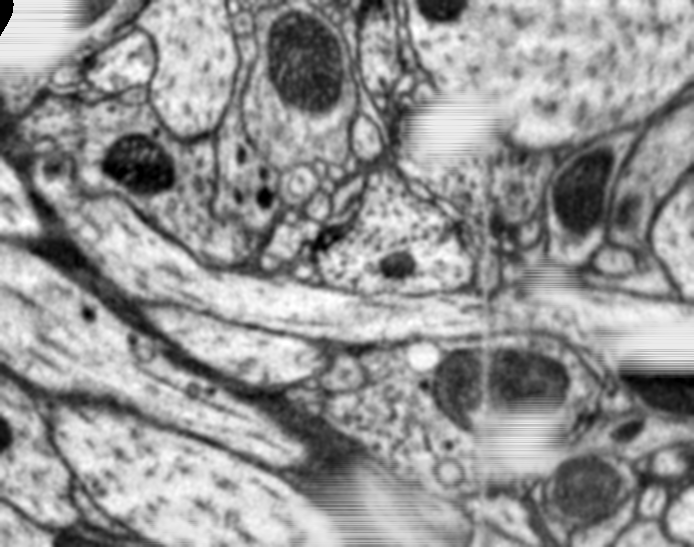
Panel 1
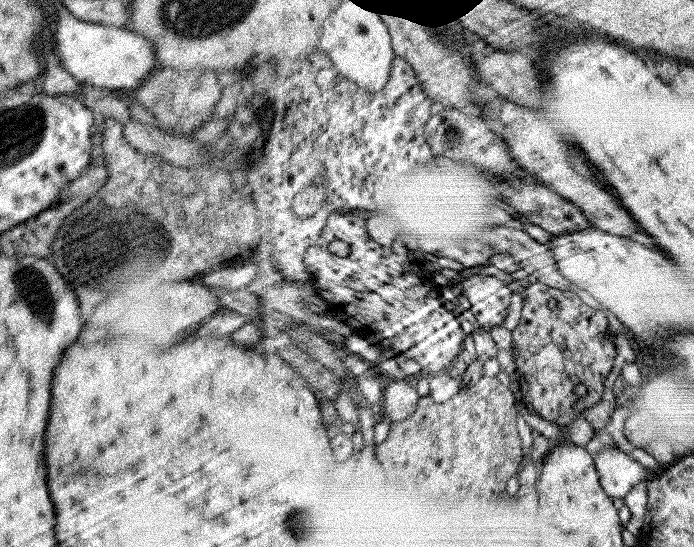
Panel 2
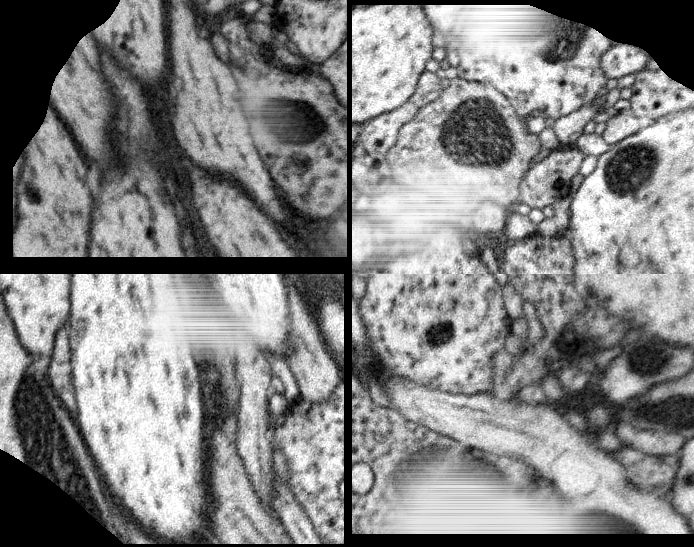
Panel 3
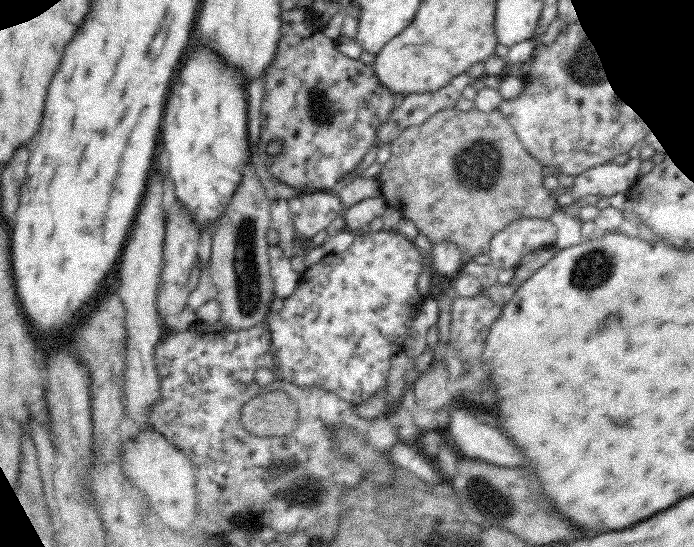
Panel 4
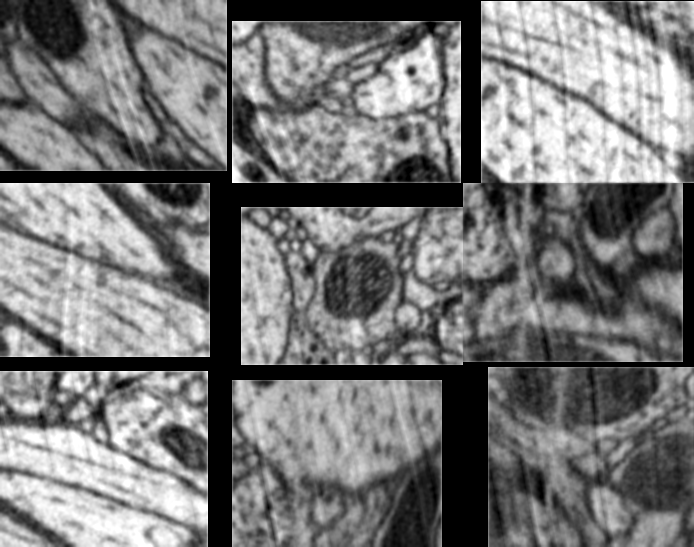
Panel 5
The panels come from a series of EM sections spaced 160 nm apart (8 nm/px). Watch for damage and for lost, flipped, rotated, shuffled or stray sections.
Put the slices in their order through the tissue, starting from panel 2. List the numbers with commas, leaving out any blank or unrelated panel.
2, 4, 3, 1, 5

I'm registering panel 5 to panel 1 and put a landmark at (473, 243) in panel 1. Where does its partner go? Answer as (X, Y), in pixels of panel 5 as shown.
(510, 218)

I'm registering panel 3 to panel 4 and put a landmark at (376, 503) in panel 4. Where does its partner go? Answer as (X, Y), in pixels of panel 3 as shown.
(529, 460)

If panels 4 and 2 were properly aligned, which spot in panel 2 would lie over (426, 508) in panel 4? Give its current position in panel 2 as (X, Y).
(178, 259)

